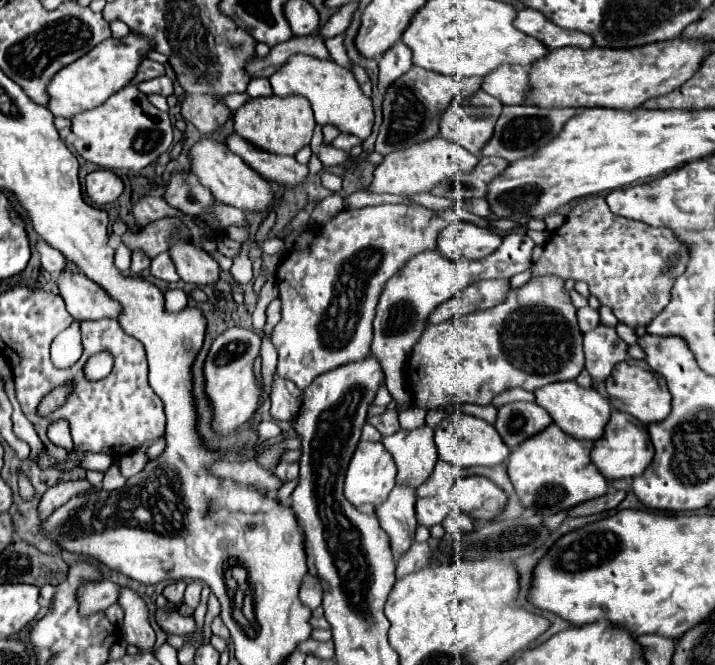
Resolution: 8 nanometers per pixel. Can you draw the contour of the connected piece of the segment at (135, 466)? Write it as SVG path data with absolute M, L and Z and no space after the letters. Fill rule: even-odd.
M144 446L144 448L138 448L136 452L132 452L120 460L120 472L126 478L134 476L136 472L140 472L144 468L146 462L148 462L148 458L146 458L146 446Z

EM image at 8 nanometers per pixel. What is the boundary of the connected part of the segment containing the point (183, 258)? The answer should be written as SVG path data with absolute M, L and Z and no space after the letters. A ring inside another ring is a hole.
M180 240L170 248L170 256L176 264L180 278L192 286L214 286L220 280L220 266L204 250L194 248L186 240Z

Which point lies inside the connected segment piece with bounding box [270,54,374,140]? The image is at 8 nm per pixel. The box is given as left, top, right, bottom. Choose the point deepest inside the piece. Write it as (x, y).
(335, 96)

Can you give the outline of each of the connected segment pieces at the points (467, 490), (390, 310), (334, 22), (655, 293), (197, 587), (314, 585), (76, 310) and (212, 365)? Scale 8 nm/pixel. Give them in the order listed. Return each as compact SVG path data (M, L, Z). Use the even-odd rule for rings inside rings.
M464 476L454 486L454 496L458 502L458 510L466 512L478 522L494 520L506 504L506 496L492 480L480 476Z
M426 250L412 256L400 272L396 272L384 286L380 302L376 306L376 318L374 318L374 340L372 340L372 356L380 362L386 374L386 388L390 390L392 398L408 408L410 394L398 382L402 370L408 366L410 354L420 342L424 330L428 328L428 316L444 304L448 298L456 296L460 290L466 290L470 286L470 278L466 272L460 270L460 264L444 258L438 250Z
M348 2L348 4L344 4L318 32L320 32L324 38L330 38L330 36L336 36L336 34L344 32L344 30L348 28L348 24L350 24L352 14L354 14L356 8L358 8L358 2Z
M596 194L580 200L566 216L566 222L558 230L554 230L552 240L544 246L542 258L532 266L532 276L554 274L562 280L584 280L590 286L590 292L600 300L600 304L612 308L620 322L624 322L630 328L636 328L648 326L662 312L662 308L670 300L670 288L676 276L684 272L686 262L686 248L674 238L674 234L668 228L654 228L644 222L620 218L610 212L604 196Z
M188 582L188 588L186 588L186 606L190 608L198 608L200 604L200 592L202 592L202 584L200 582Z
M308 574L300 586L300 600L302 604L306 604L308 608L318 608L322 604L322 596L324 596L324 590L322 590L322 584L320 580L316 580L316 576Z
M64 268L56 278L60 296L64 298L68 312L76 320L98 320L98 318L116 318L120 306L92 280L84 274L70 272Z
M232 326L214 340L208 352L204 366L206 394L214 406L214 428L222 434L228 434L230 430L250 420L260 406L262 388L254 372L254 362L260 356L260 346L262 346L262 336L258 332Z

